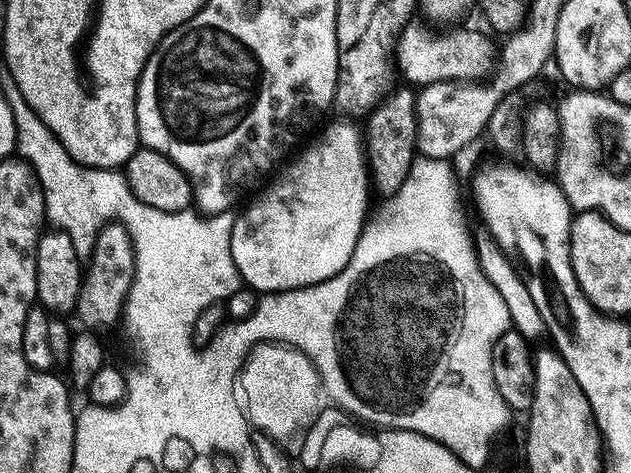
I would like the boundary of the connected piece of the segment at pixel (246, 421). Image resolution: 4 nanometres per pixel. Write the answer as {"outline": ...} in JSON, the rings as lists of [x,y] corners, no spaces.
{"outline":[[[265,335],[264,341],[247,349],[247,357],[241,358],[233,379],[229,379],[229,392],[229,407],[237,407],[241,427],[245,427],[245,439],[251,439],[255,447],[265,447],[261,435],[273,435],[273,439],[281,439],[277,443],[281,451],[297,451],[297,423],[313,423],[321,431],[345,427],[345,403],[329,391],[329,383],[321,375],[321,363],[301,343],[293,343],[293,339]]]}

